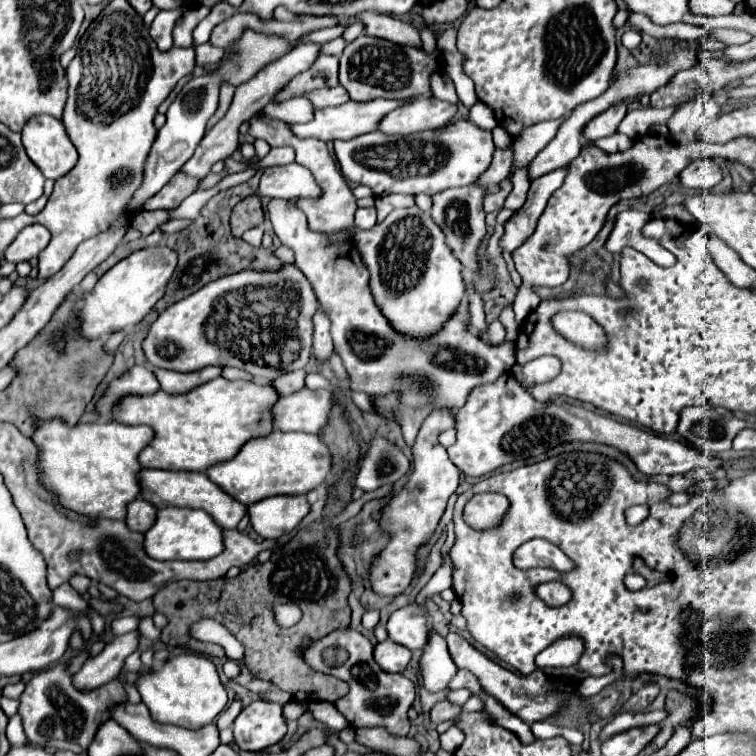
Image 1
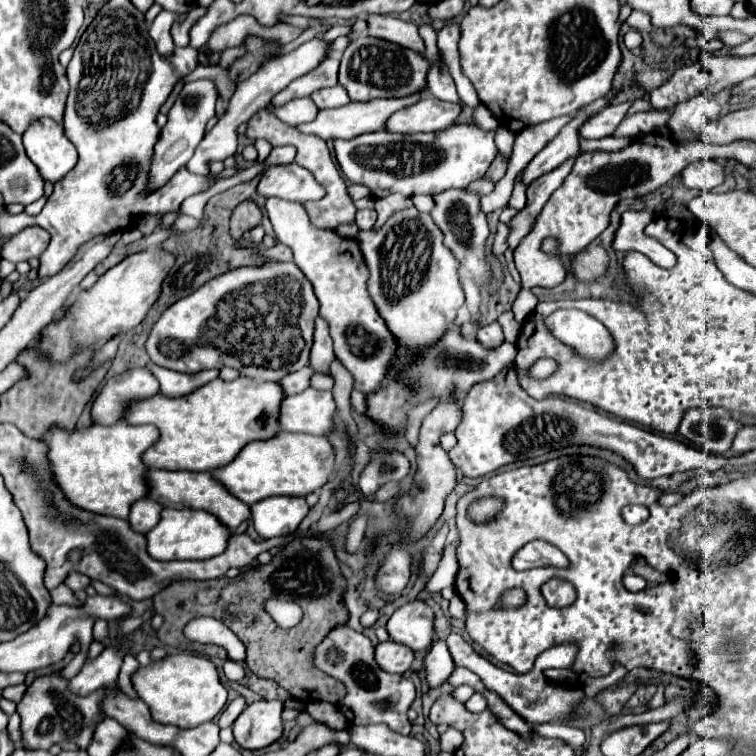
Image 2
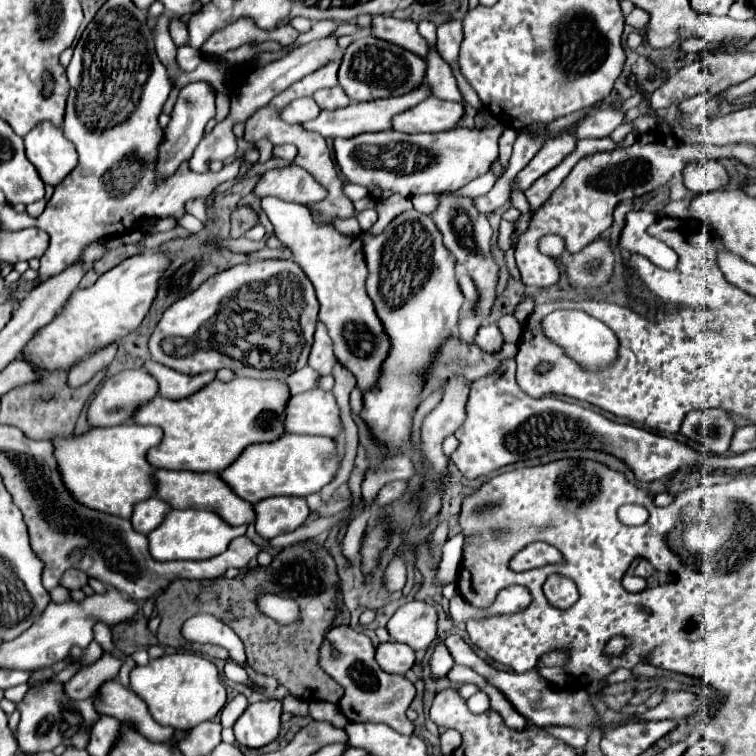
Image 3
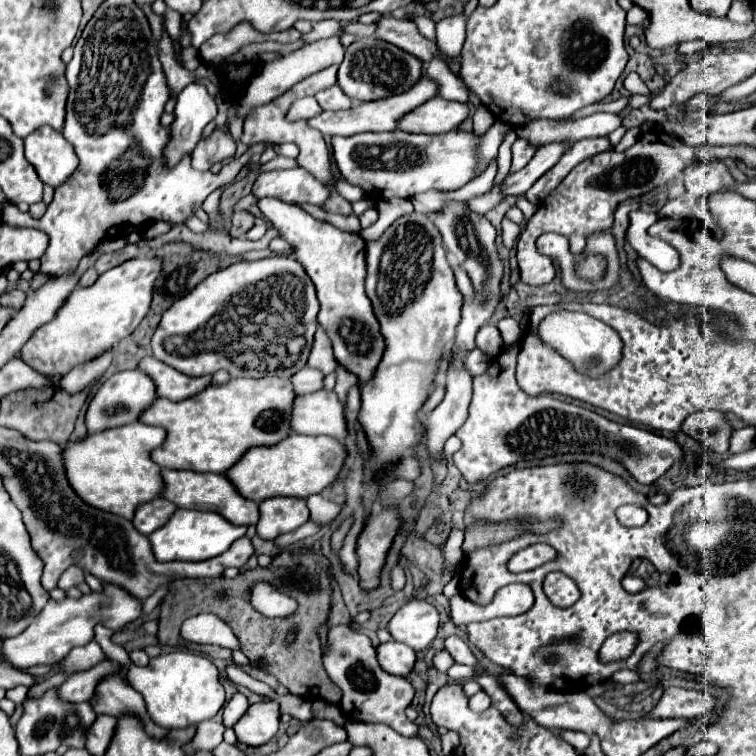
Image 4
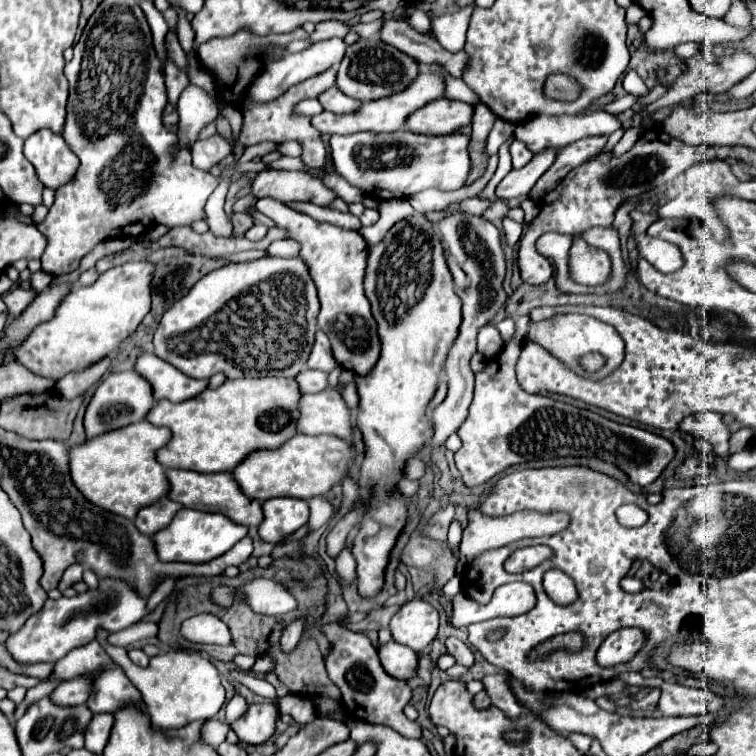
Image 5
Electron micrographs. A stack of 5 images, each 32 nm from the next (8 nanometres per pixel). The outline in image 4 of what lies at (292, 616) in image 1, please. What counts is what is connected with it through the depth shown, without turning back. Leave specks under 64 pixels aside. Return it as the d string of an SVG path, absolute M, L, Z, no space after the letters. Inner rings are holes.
M256 584L252 588L252 606L270 618L288 618L296 612L296 600L274 590L270 584Z

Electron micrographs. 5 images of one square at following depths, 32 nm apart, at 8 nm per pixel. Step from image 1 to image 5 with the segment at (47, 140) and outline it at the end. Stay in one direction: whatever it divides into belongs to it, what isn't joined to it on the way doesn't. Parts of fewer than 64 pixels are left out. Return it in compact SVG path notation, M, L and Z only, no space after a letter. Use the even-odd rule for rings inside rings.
M42 128L24 140L24 156L36 168L42 184L52 190L66 184L78 168L78 158L68 150L64 138L52 134L48 128Z

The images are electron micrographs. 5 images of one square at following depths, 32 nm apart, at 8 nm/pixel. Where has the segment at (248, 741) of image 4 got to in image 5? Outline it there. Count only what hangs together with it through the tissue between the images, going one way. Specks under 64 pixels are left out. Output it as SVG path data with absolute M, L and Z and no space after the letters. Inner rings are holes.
M272 702L252 704L248 706L246 714L232 724L232 730L244 744L264 744L274 736L276 720L278 720L276 704Z

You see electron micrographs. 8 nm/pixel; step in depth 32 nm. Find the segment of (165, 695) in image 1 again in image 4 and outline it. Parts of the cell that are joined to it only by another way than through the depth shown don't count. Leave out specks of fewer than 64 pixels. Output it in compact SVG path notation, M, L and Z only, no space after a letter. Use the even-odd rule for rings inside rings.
M102 624L94 628L96 636L94 640L102 646L104 654L116 660L120 666L128 668L128 682L136 692L144 696L148 714L156 724L162 728L188 728L196 726L202 720L210 720L218 714L218 710L224 706L224 686L220 682L220 674L216 666L200 656L200 654L190 654L190 652L170 652L170 654L160 654L158 658L152 658L148 666L140 668L128 660L128 654L122 646L116 646L108 642L108 638L114 634L112 630L106 630Z

